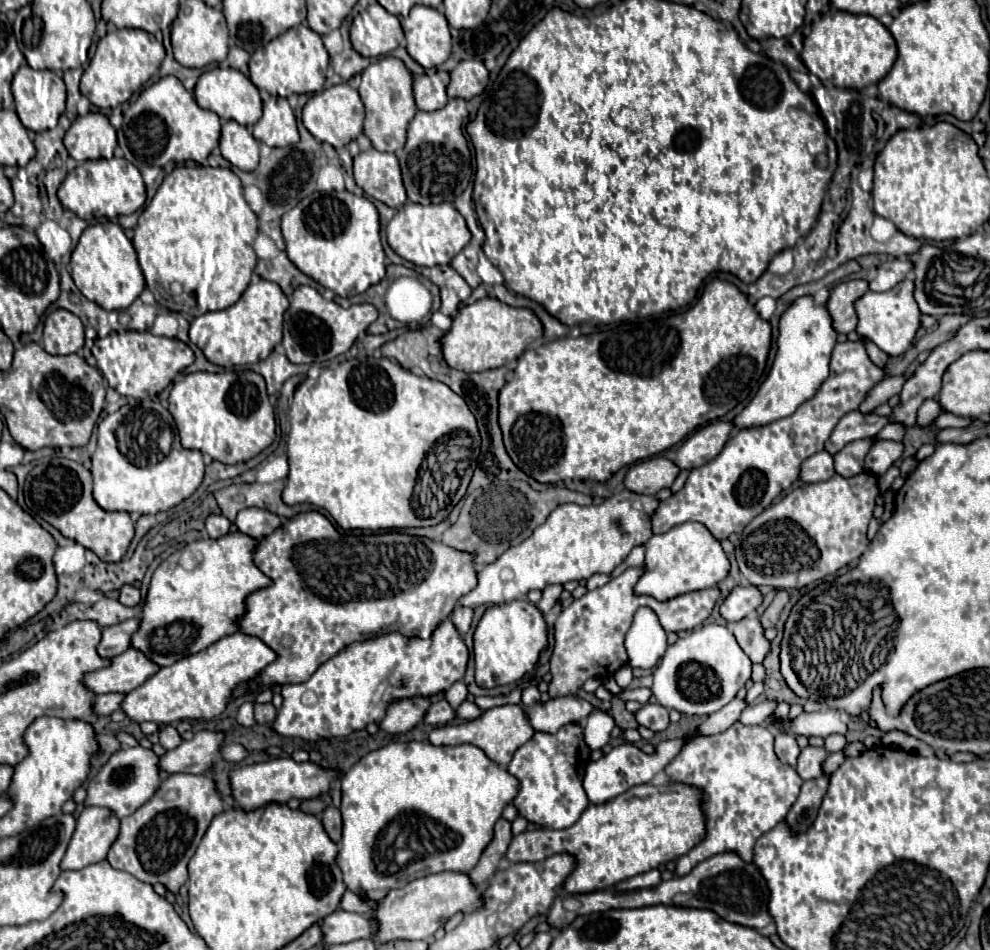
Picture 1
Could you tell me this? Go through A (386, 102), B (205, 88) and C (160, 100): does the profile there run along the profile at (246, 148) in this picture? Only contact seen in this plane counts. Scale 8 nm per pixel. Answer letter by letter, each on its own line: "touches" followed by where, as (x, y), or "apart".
A: apart
B: touches (237, 122)
C: touches (220, 129)

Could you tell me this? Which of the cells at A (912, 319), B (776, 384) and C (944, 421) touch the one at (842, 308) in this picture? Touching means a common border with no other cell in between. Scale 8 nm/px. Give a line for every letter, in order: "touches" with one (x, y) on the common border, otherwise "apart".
A: touches (855, 309)
B: touches (831, 319)
C: apart

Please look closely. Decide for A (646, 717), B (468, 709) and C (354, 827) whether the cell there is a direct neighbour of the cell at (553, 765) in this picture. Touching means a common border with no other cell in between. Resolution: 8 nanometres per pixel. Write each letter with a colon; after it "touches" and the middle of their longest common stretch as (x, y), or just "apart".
A: apart
B: apart
C: touches (516, 781)

